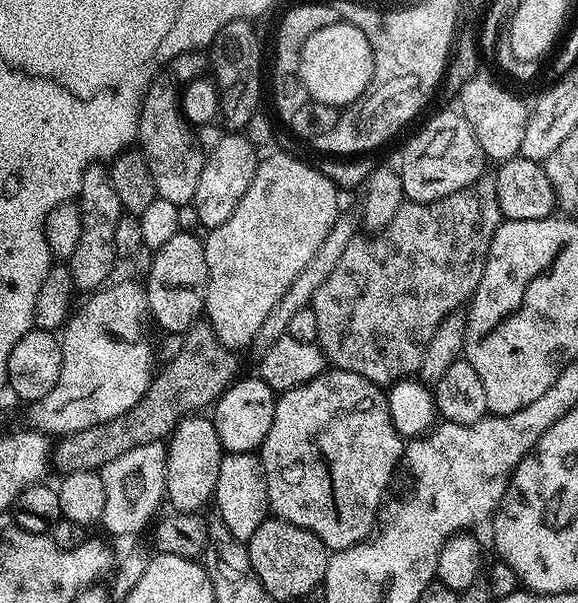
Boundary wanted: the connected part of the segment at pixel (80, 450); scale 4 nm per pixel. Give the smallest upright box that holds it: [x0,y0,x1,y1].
[53,322,239,476]

